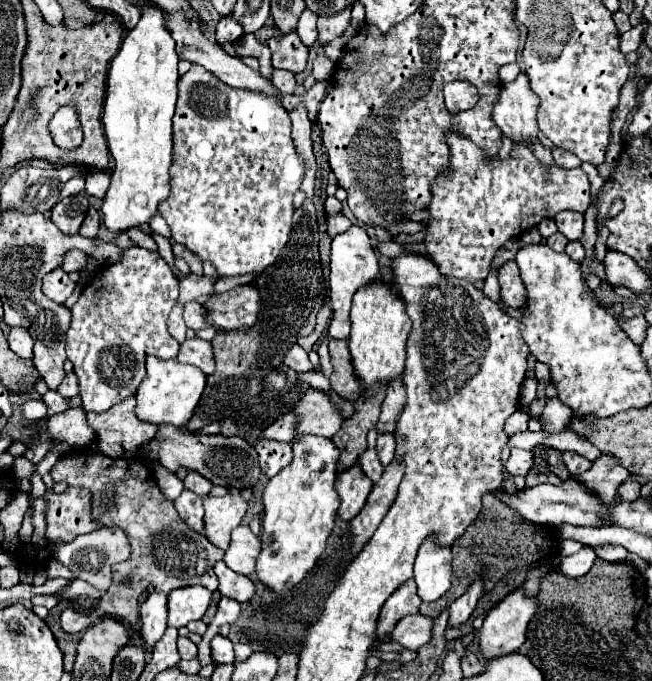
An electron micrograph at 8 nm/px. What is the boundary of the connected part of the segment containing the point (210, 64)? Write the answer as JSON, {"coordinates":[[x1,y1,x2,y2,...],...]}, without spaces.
{"coordinates":[[165,13,167,15,167,23,169,23,169,31,173,31,173,39,177,43,177,53,179,59,189,59,191,63,203,65,207,71,211,71,213,75,217,75,221,81,225,81,231,87,243,87,243,89,251,89,251,91,261,91,265,95,275,97,281,103,281,93,273,87,273,83,269,79,265,79,259,71,247,67,241,57,237,57,237,61,231,61,231,57,225,53,225,49,221,45,209,45,209,39,201,33,197,21,193,17,185,19,185,15,179,13]]}

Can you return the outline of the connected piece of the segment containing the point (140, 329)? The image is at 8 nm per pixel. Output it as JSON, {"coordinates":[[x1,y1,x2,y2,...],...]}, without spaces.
{"coordinates":[[129,247,121,251,117,263,109,263,103,271,83,289,77,303,71,307,71,327,65,335,67,359,73,363,73,371,79,377,79,397,85,411,103,413,125,397,135,395,137,387,145,377,147,355,175,359,179,353,179,343,167,331,169,313,177,301,179,279,171,273,169,265,161,259,157,251,143,247]]}

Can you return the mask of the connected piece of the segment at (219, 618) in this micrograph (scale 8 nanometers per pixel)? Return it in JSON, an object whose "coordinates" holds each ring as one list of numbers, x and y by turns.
{"coordinates":[[221,597,221,601,219,601,219,609,217,609,217,615,215,615,213,621,209,623,207,633,203,635,203,641,201,641,201,643,209,645,211,639,219,633,219,627,225,625,225,623,233,623,237,617,239,617,239,603,233,601,233,599,229,599,229,597]]}

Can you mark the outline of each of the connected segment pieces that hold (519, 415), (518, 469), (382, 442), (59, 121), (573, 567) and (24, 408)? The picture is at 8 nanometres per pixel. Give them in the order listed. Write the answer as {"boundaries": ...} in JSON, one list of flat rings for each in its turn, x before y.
{"boundaries":[[[515,411,515,413,505,421,505,431,507,431,507,435,519,433,519,431,527,431,527,421,529,421,529,415,527,415,525,411]],[[511,449,511,457,509,457,505,469,507,469,511,475,527,475,531,463,533,463,531,451,525,451,525,449]],[[379,433,377,435,377,455,383,465,389,465,395,455,395,435,393,433]],[[61,107,57,115,51,119,49,131,53,135,53,141,61,149,75,149,83,141,81,125,79,125,77,113,73,111,73,107]],[[585,545,577,555,571,557,561,557,557,567,569,575,569,577,577,577,577,575,585,575,585,571,589,571,589,567,593,565,593,561,597,559,595,549,591,545]],[[37,397,37,399,25,399,21,403,21,413,25,415,25,419,33,421,33,419,39,419,39,417,43,417,47,413,47,405,45,405,45,401,41,397]]]}

